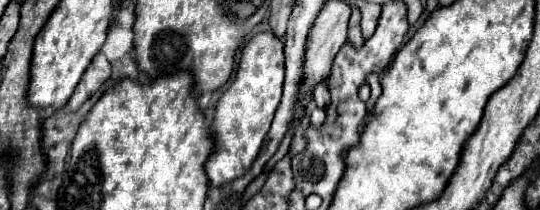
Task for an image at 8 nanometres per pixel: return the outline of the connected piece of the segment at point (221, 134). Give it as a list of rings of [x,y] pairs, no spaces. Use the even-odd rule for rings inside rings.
[[[261,32],[253,36],[241,50],[241,62],[233,84],[223,92],[217,102],[215,118],[211,122],[217,150],[207,160],[205,170],[211,186],[225,186],[245,176],[271,128],[273,114],[279,106],[283,92],[283,42],[273,36],[273,32]]]

